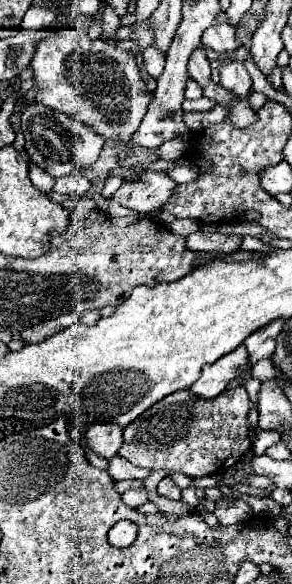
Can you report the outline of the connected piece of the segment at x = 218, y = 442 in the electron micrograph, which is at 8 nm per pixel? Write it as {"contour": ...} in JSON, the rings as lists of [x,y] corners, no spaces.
{"contour":[[[243,386],[227,388],[213,400],[203,400],[195,396],[191,390],[177,390],[167,398],[159,400],[151,410],[145,410],[131,426],[123,430],[123,446],[119,448],[119,456],[129,460],[135,466],[149,470],[177,470],[189,478],[203,478],[211,474],[223,474],[227,468],[241,462],[245,452],[251,448],[251,426],[247,422],[249,412],[249,396]]]}

